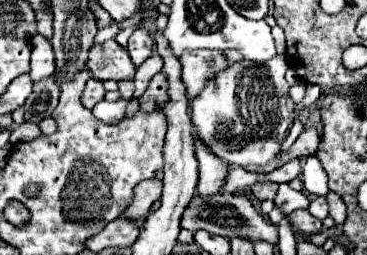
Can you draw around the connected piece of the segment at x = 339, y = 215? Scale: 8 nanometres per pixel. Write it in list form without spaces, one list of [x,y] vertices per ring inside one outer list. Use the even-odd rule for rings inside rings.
[[[328,192],[326,198],[328,198],[328,206],[330,206],[330,216],[336,220],[336,224],[342,224],[346,220],[346,204],[334,192]]]

